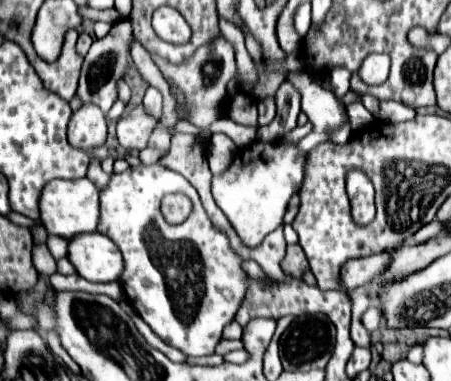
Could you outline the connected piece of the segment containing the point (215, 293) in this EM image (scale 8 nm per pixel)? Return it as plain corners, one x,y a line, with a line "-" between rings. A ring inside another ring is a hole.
159,164
127,168
123,174
113,174
111,182
101,190
101,220
97,232
109,236
119,246
125,260
125,270
121,274
123,290
129,304
153,328
153,332
159,334
163,342
169,342
171,346
183,350
187,356
213,354
223,326
233,320
245,298
249,276
241,266
243,258
229,246
227,234
223,230
217,230
205,214
197,190
193,190
193,186
181,174
-
173,192
187,194
193,202
191,216
177,226
169,224
161,214
163,196

